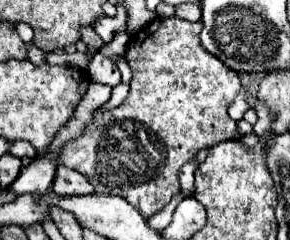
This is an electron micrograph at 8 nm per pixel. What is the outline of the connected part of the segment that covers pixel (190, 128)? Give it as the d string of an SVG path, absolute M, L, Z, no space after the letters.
M173 16L155 18L149 26L133 34L125 52L133 70L127 98L113 110L93 112L93 120L85 126L85 132L59 150L57 166L67 166L81 172L95 186L95 192L123 196L129 204L139 208L143 216L153 216L181 190L177 174L183 164L193 160L203 148L237 138L237 122L229 118L227 108L239 92L241 80L237 72L225 68L221 60L201 48L201 28L201 20L187 22Z

